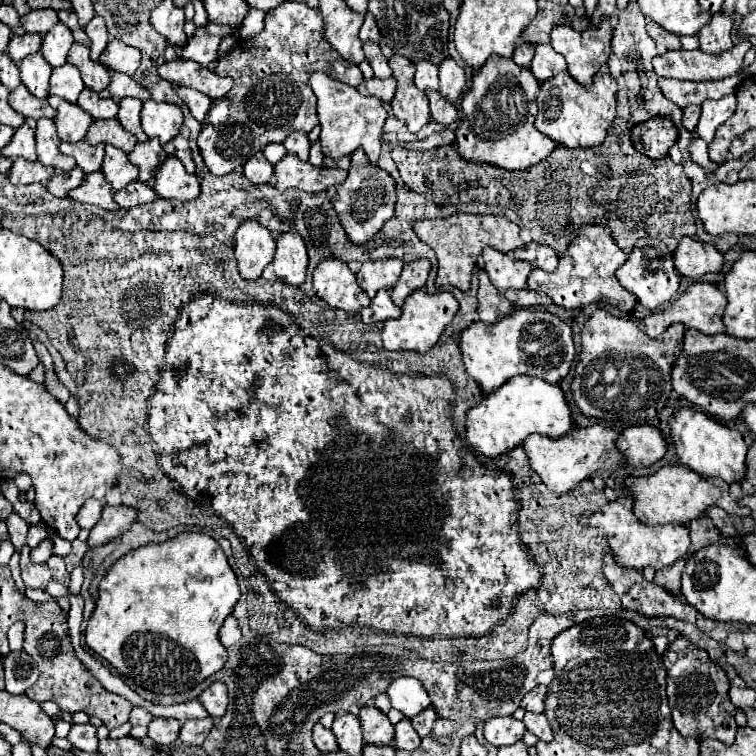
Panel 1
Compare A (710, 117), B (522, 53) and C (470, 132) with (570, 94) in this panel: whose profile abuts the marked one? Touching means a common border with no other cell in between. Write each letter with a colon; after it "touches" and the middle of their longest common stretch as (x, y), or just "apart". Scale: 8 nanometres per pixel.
A: apart
B: apart
C: touches (535, 117)

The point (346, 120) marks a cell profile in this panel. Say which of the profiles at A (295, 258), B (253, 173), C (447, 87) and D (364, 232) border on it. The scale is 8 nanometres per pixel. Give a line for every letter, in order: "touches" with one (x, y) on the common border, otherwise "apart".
A: apart
B: apart
C: apart
D: touches (364, 153)

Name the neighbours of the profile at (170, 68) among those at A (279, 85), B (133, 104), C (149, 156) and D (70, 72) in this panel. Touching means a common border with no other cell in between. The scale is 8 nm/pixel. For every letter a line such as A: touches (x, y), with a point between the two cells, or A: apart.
A: touches (230, 88)
B: apart
C: apart
D: apart

